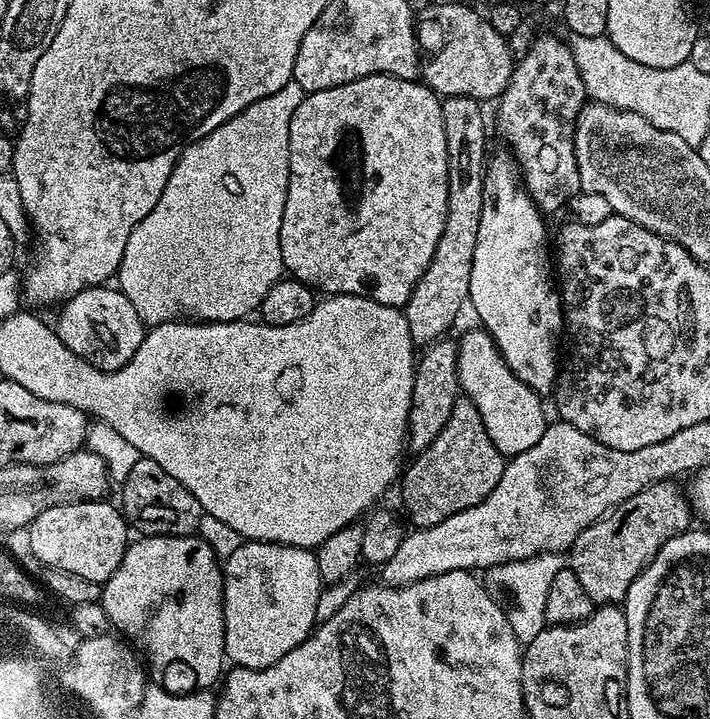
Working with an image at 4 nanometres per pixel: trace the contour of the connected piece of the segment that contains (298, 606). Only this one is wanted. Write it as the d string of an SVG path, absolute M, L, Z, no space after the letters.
M244 540L222 564L224 574L224 655L237 668L274 666L316 627L322 581L315 551Z

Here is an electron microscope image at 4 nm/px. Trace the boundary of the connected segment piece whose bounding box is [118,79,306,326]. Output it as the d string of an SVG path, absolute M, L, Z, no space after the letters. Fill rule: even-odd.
M293 80L282 90L246 106L246 110L239 112L234 118L222 122L218 130L206 134L206 138L195 140L180 157L166 182L166 190L162 190L162 198L158 198L158 206L130 230L130 238L126 238L126 254L122 254L122 262L118 273L118 287L126 298L138 310L138 318L145 326L155 326L169 322L179 321L187 312L193 312L195 319L200 322L215 322L227 324L230 320L242 320L251 317L257 311L266 298L266 290L274 286L285 275L284 263L282 262L282 246L280 245L280 231L282 230L282 210L286 206L286 190L290 178L290 158L288 157L288 143L290 142L290 118L298 106L302 106L305 93L302 86Z

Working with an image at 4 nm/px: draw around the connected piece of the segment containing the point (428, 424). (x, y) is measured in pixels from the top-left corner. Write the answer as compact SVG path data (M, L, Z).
M441 338L427 345L419 353L414 374L414 390L412 405L408 415L408 439L406 448L409 453L419 454L442 434L442 426L450 422L450 410L454 410L454 402L461 399L460 379L458 378L458 350L455 339Z

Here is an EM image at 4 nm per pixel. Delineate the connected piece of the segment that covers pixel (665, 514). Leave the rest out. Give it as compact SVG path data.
M660 480L651 488L643 488L578 534L567 553L566 564L578 574L578 582L590 594L593 605L620 604L630 590L630 582L642 574L661 546L680 532L689 531L694 509L685 489L683 492L676 484L679 483Z

